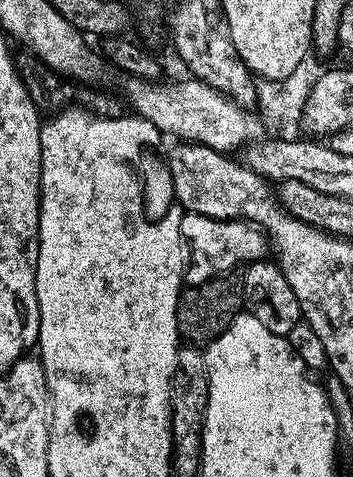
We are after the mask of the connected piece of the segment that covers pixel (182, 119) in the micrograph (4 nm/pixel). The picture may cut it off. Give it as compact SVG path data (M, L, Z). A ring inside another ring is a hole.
M129 76L124 79L126 82L123 98L136 117L145 118L155 124L155 128L162 135L174 134L181 142L197 142L212 150L237 152L250 142L266 137L266 123L252 109L224 98L206 82L200 82L192 76L186 79L186 82L156 82L148 78Z

